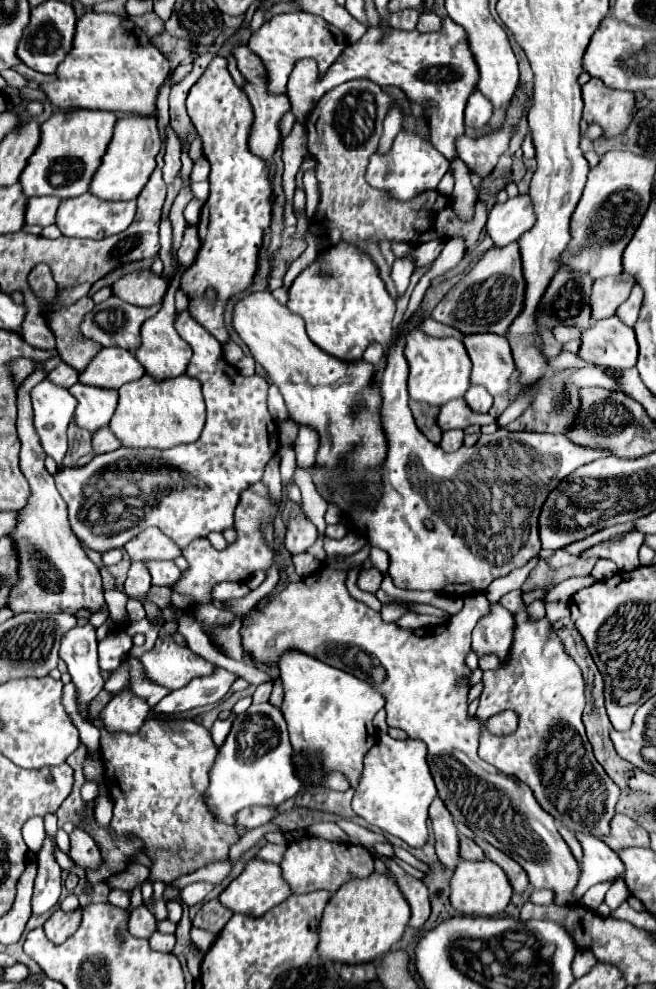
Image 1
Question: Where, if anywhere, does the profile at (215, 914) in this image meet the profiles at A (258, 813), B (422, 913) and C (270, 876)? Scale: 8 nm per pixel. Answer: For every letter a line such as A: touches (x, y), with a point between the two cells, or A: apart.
A: apart
B: apart
C: touches (224, 906)

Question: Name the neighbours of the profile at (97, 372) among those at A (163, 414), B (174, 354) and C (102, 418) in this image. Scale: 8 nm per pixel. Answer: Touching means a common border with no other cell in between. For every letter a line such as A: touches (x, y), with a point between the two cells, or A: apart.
A: touches (130, 380)
B: touches (139, 362)
C: touches (96, 386)

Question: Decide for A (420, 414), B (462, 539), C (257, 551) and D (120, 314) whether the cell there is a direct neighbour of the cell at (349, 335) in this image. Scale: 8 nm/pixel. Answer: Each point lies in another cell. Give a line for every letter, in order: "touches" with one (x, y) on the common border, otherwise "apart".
A: apart
B: touches (392, 339)
C: apart
D: apart

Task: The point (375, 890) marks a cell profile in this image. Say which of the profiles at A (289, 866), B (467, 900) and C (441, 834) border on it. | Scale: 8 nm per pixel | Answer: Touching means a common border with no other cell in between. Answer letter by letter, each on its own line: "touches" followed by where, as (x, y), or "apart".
A: touches (351, 880)
B: apart
C: apart

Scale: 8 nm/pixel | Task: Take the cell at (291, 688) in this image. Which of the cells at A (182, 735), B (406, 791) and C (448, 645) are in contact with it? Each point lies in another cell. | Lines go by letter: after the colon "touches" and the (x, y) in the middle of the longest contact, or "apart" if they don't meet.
A: apart
B: touches (363, 762)
C: touches (335, 668)

